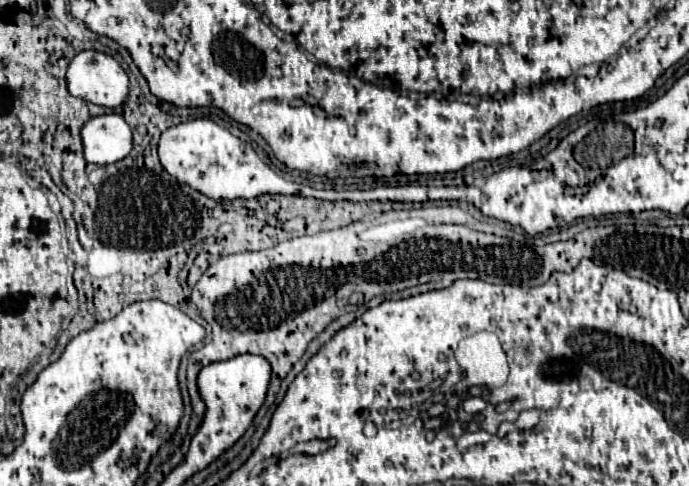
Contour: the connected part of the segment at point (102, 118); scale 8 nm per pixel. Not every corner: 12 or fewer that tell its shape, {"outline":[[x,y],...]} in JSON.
{"outline":[[122,115],[90,117],[80,131],[96,165],[124,159],[132,131]]}

